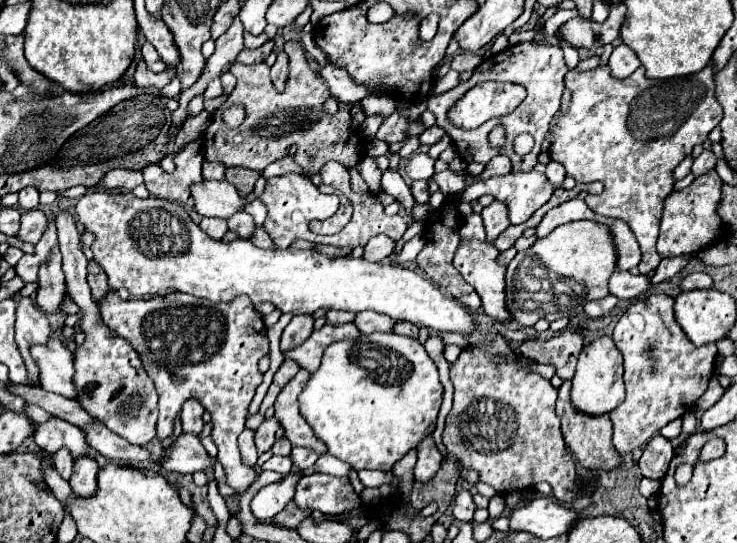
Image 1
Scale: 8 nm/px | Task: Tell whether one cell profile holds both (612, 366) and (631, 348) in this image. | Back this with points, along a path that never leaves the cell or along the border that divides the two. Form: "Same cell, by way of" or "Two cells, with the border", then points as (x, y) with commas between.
Two cells, with the border (609, 415), (612, 410), (615, 410), (625, 400), (623, 356), (620, 350), (616, 348), (611, 335)

